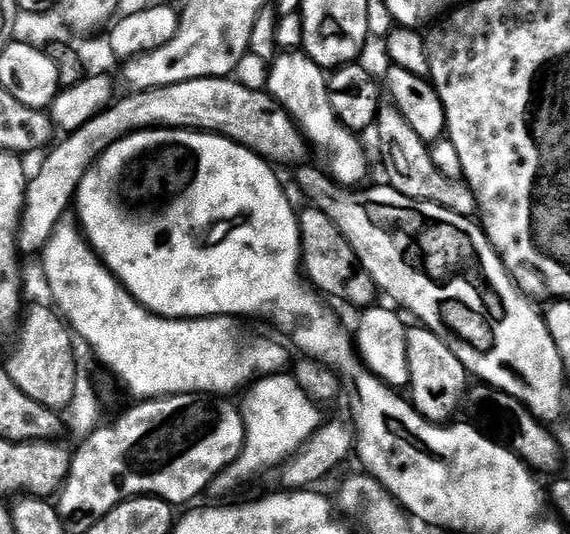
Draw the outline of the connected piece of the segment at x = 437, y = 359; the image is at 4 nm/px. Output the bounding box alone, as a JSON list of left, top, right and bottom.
[403,324,469,423]

